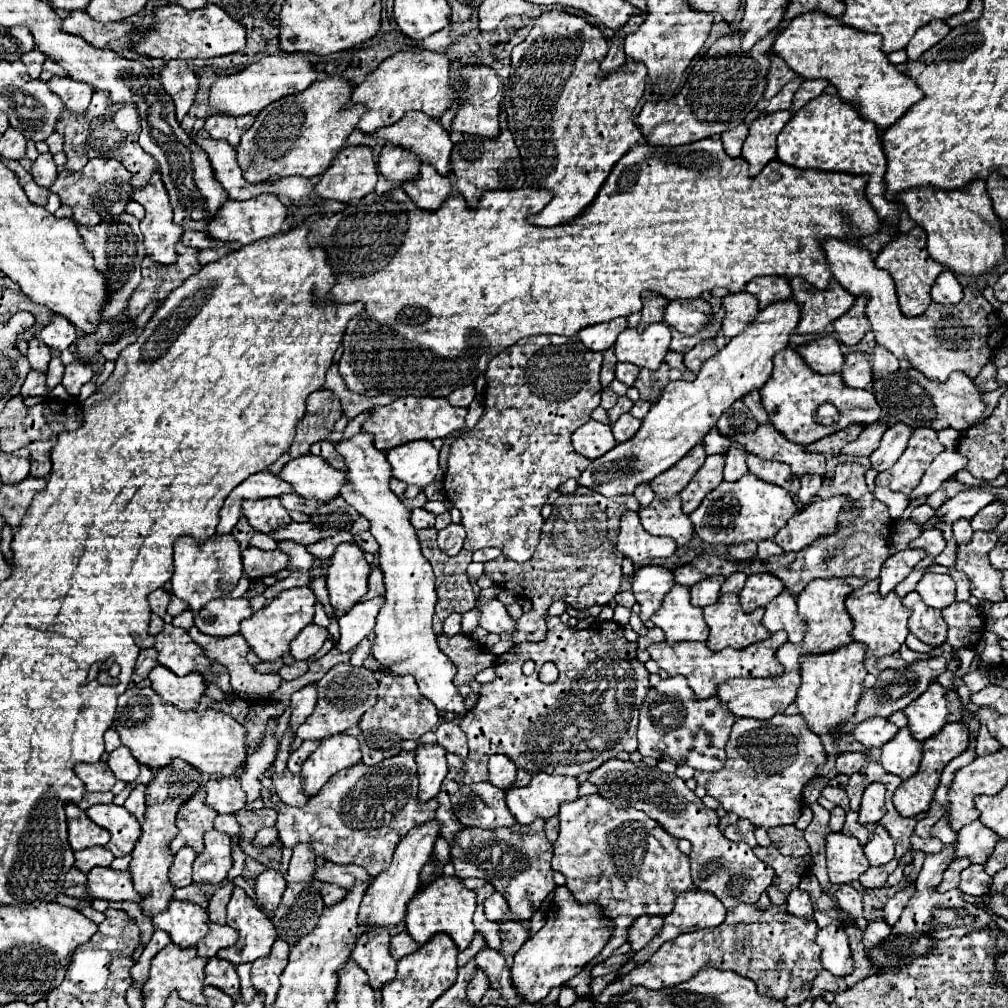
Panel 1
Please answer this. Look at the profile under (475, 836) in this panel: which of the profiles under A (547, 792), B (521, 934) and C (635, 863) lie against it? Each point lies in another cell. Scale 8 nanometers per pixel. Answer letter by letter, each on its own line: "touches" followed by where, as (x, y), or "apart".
A: touches (530, 822)
B: touches (518, 919)
C: touches (551, 858)

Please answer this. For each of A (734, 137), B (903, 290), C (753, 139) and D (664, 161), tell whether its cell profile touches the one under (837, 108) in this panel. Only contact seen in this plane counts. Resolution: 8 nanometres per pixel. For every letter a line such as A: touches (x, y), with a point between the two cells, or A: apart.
A: apart
B: touches (887, 243)
C: touches (779, 133)
D: touches (845, 172)

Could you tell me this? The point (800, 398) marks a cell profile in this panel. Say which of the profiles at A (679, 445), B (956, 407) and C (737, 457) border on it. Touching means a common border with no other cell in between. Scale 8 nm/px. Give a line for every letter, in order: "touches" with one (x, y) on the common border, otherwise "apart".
A: touches (772, 367)
B: touches (876, 399)
C: apart

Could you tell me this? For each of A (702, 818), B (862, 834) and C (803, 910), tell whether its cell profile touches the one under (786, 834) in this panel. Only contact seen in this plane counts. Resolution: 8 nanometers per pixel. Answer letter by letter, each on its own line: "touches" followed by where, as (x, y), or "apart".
A: apart
B: apart
C: apart

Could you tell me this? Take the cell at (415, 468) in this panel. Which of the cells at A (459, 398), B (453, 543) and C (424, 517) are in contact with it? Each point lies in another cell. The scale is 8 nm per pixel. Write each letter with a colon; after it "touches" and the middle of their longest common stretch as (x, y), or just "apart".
A: apart
B: apart
C: apart

